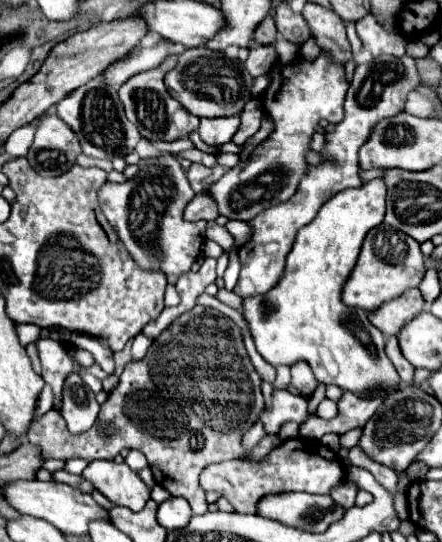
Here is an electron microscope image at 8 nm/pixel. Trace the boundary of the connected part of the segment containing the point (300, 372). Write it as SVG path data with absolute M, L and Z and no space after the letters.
M298 364L298 366L292 366L292 386L300 392L300 396L304 398L312 398L318 382L314 380L314 374L310 372L310 366L308 364Z

